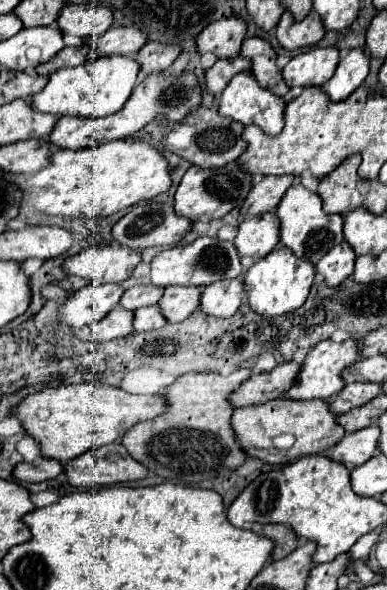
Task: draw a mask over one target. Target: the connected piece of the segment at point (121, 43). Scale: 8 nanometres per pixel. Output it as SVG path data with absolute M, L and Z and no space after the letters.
M125 26L109 28L97 42L95 42L95 56L109 56L109 54L123 54L135 56L143 44L147 42L147 34L143 30L133 30Z

